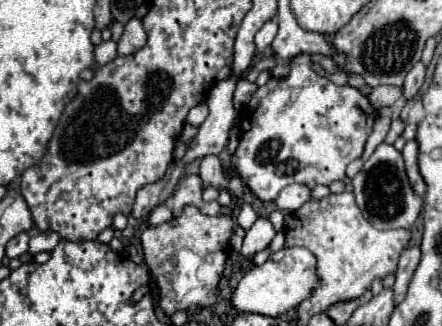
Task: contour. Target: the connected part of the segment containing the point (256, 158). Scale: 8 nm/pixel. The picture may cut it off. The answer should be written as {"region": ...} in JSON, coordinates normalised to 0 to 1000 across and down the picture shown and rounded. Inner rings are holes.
{"region":[[[676,166],[663,178],[654,233],[613,239],[600,264],[590,264],[550,337],[550,356],[563,362],[545,368],[550,411],[532,472],[523,479],[523,509],[586,613],[618,620],[631,589],[663,558],[713,577],[717,564],[744,571],[758,552],[776,552],[785,503],[821,472],[821,448],[848,380],[853,337],[808,270],[758,264],[744,239],[708,221],[699,166]]]}

